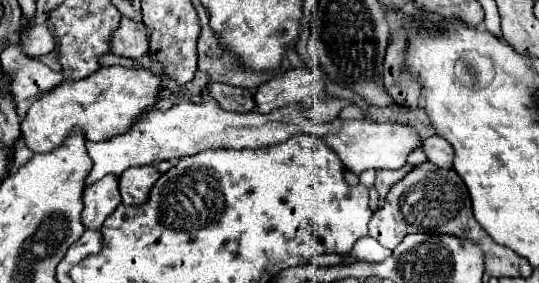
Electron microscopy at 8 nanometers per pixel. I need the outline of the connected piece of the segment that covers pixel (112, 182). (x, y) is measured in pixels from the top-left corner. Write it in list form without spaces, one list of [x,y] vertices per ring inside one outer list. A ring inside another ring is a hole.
[[[104,177],[96,185],[90,185],[82,193],[84,211],[80,215],[86,229],[100,231],[106,217],[122,203],[118,191],[118,177]]]

